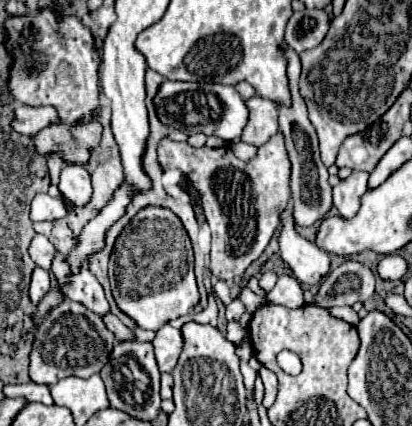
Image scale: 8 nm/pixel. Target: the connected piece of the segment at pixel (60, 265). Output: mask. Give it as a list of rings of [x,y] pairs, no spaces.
[[[55,253],[51,273],[55,275],[55,281],[59,281],[59,285],[67,285],[67,299],[85,305],[97,315],[105,315],[109,311],[103,287],[87,267],[79,269],[79,273],[71,273],[71,269],[67,269],[67,257]]]

